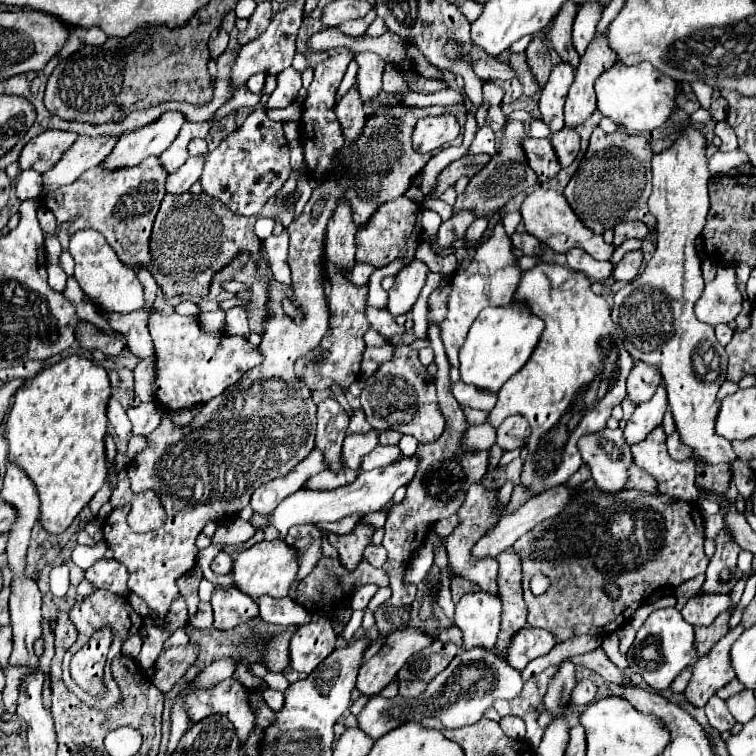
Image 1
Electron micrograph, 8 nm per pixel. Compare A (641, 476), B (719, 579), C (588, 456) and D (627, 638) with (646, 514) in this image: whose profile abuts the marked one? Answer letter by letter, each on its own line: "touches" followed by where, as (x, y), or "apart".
A: touches (642, 491)
B: touches (707, 566)
C: touches (609, 492)
D: touches (621, 626)

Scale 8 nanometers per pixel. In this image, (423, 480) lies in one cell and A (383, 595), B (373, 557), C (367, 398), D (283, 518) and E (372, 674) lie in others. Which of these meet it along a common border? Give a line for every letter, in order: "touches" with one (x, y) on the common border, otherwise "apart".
A: touches (387, 599)
B: touches (386, 553)
C: touches (440, 410)
D: touches (417, 469)
E: touches (397, 629)

